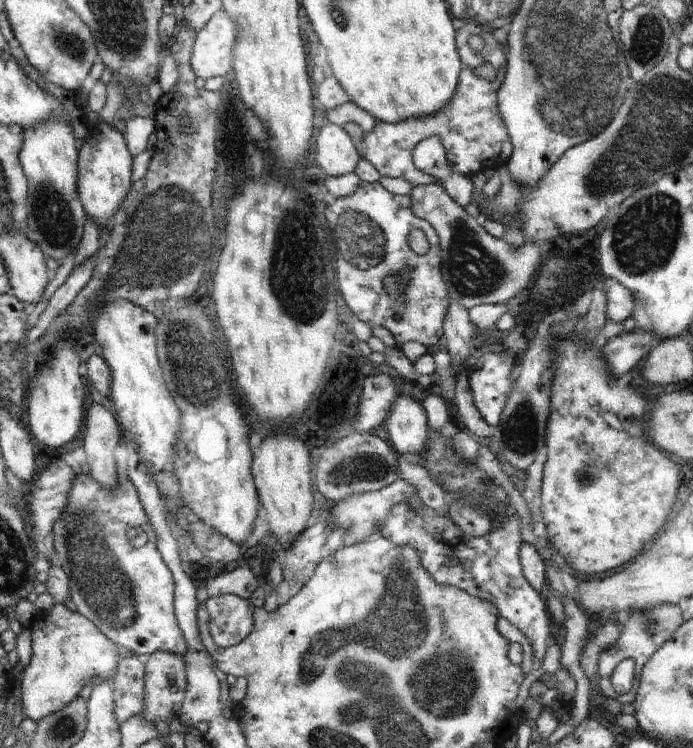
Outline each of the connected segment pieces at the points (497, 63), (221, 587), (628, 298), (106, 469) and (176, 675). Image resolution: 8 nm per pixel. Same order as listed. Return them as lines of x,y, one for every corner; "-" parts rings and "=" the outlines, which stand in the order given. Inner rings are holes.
463,24
460,29
456,30
455,43
463,68
459,74
456,92
443,109
425,117
410,117
395,123
376,121
370,132
365,132
360,139
352,139
359,158
372,164
382,177
404,179
414,188
418,185
438,183
433,176
424,174
413,160
413,148
429,136
440,138
446,152
448,168
454,174
472,177
479,171
492,172
507,166
513,151
513,144
500,116
497,101
497,92
507,71
507,56
505,52
502,52
501,44
492,33
482,33
484,47
481,51
474,51
468,45
466,37
478,30
479,27
476,24
-
482,64
492,65
496,72
494,80
476,76
474,70
=
245,566
210,577
205,581
204,586
208,597
215,597
225,591
229,595
249,600
254,590
259,587
256,579
256,573
=
605,277
600,282
607,296
607,319
624,322
633,313
634,299
632,293
616,279
=
94,403
85,410
84,448
90,476
105,489
115,489
118,470
115,448
122,438
120,424
103,405
=
156,651
151,655
141,657
141,659
145,666
142,716
153,724
157,720
166,721
170,717
176,719
187,689
187,662
184,655
168,651

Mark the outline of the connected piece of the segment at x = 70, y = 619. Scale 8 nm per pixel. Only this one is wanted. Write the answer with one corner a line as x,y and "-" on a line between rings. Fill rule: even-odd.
56,603
48,611
39,614
29,625
31,632
32,658
28,666
21,674
20,701
24,706
28,719
39,721
41,718
62,710
68,706
82,690
83,686
111,682
113,676
117,673
120,653
117,650
117,644
113,643
107,636
100,632
88,618
80,614
77,610
71,611
66,605

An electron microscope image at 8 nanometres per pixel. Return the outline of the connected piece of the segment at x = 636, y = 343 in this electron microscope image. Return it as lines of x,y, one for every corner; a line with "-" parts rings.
635,328
632,332
623,332
618,336
602,341
599,348
607,358
609,371
620,378
626,372
636,368
636,364
646,356
657,341
652,333

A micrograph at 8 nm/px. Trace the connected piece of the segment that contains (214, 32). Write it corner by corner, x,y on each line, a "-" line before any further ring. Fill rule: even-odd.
222,10
196,32
190,64
198,81
224,77
233,70
235,36
235,24

